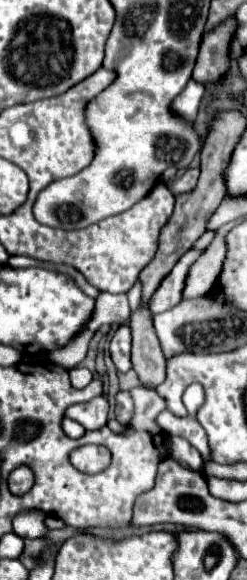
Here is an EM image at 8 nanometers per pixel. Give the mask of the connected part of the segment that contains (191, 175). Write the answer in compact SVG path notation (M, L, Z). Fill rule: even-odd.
M186 169L182 177L176 177L170 185L166 185L172 195L182 195L182 193L190 193L194 187L196 187L196 181L198 181L198 175L200 171L198 169Z

